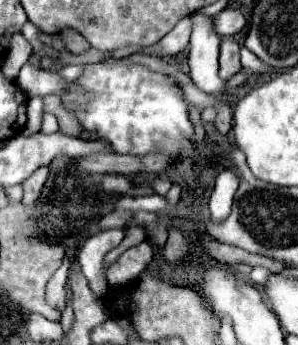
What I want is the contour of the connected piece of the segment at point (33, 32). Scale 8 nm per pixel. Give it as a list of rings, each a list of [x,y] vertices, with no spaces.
[[[28,21],[21,30],[22,34],[33,43],[33,51],[39,53],[41,51],[41,41],[39,40],[39,29]]]

